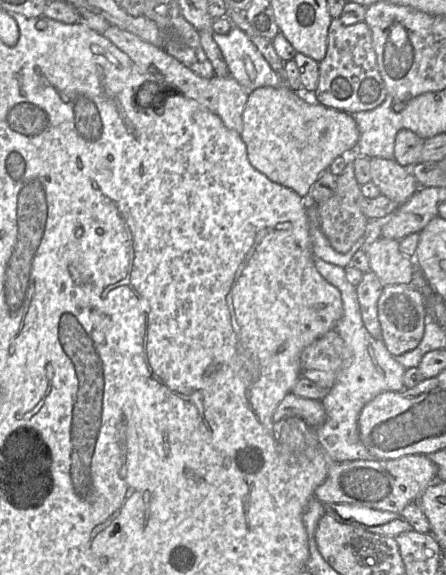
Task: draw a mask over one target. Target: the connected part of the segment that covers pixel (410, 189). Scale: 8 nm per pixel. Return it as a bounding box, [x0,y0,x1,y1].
[370,158,421,205]

